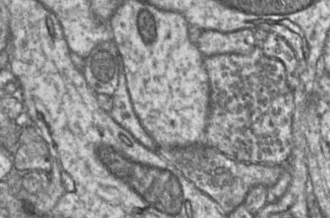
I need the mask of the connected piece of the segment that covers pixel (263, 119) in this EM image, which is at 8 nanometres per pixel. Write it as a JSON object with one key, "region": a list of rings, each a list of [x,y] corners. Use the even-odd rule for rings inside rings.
{"region":[[[257,44],[246,55],[219,54],[205,57],[204,66],[210,84],[210,107],[202,145],[244,163],[287,165],[293,146],[294,94],[287,84],[283,63],[265,56]]]}

